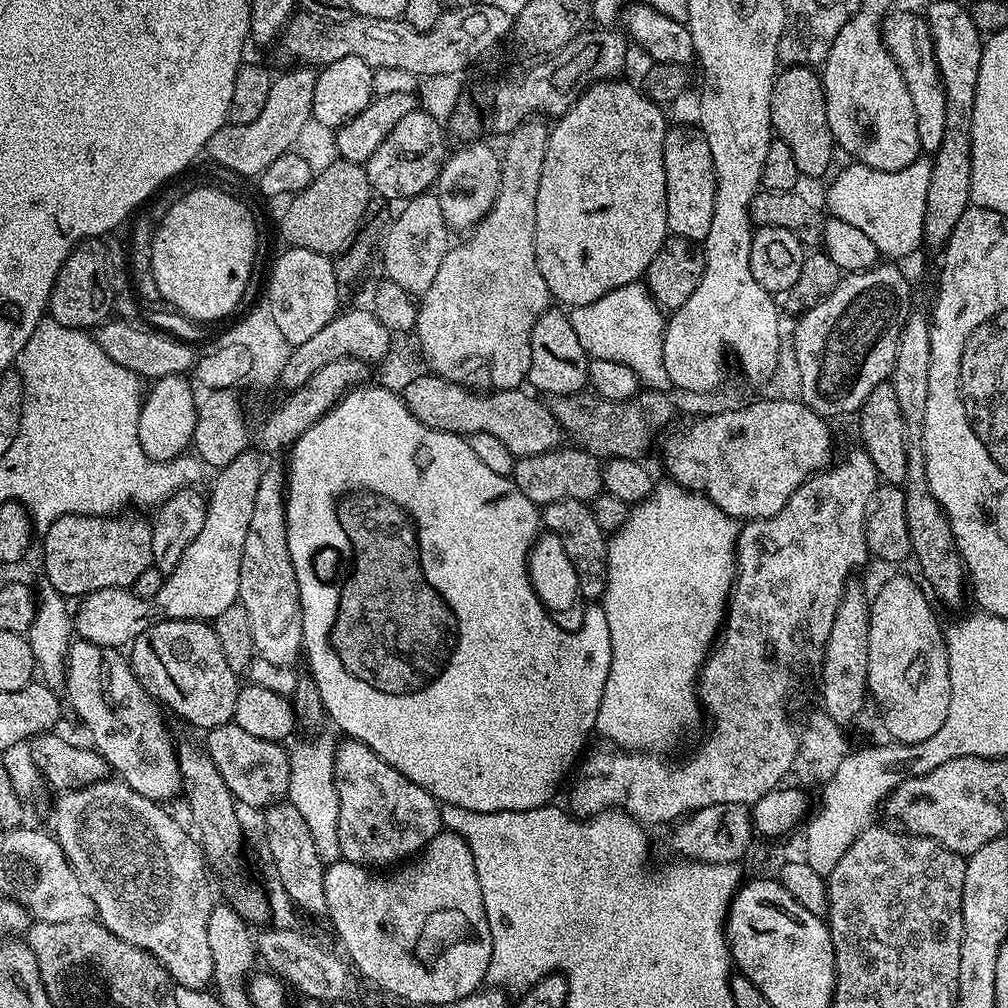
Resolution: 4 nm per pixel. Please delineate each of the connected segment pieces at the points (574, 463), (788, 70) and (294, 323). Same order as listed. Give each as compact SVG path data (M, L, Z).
M561 446L533 456L521 456L511 479L515 480L518 490L538 506L558 502L559 500L592 501L604 491L604 470L601 461L593 453L580 446L567 448Z
M789 65L777 73L771 92L771 124L777 139L787 143L803 177L816 178L827 172L836 143L826 117L823 79L813 67Z
M291 246L283 249L285 252L272 264L272 273L268 276L268 296L266 303L270 306L270 314L274 314L274 323L277 324L279 332L294 346L307 342L322 326L326 326L341 311L340 291L342 285L335 278L333 261L329 257L318 254L314 250L305 248L293 248Z

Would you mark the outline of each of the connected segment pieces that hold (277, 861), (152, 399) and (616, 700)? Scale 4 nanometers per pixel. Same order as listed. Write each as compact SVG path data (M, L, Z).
M287 802L271 804L263 809L264 844L268 847L268 856L276 867L276 876L284 887L284 892L304 912L312 916L323 917L327 913L326 882L324 881L325 865L318 858L318 850L314 846L314 837L310 834L310 826L302 819L302 814L294 810Z
M182 374L157 377L140 405L138 440L142 450L154 461L173 460L183 455L192 443L198 402L187 380Z
M675 482L667 483L668 484L657 483L655 487L653 487L652 493L629 511L626 522L621 528L617 528L615 532L611 533L610 539L608 540L608 577L604 583L602 607L606 614L606 626L610 626L610 650L612 651L612 657L610 658L610 674L606 674L606 686L602 690L602 706L598 706L598 718L596 719L595 731L597 733L601 732L601 734L608 739L605 741L611 742L613 745L619 746L624 750L660 750L660 747L662 747L663 744L676 744L687 734L688 731L691 730L692 723L694 723L699 716L702 716L702 708L698 703L698 677L701 668L704 667L704 661L708 659L712 650L712 645L717 639L718 633L721 631L728 606L728 594L732 590L732 581L736 579L737 574L736 539L739 538L741 529L741 525L738 521L730 514L726 514L718 506L714 506L714 502L710 502L707 496L699 492L694 492L690 488L685 488L683 484Z

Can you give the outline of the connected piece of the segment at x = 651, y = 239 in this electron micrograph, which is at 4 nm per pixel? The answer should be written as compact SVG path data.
M613 78L591 84L580 95L578 102L574 102L574 106L570 106L570 110L566 110L566 114L551 125L536 199L536 261L538 270L542 270L542 279L548 287L548 295L557 305L568 310L578 306L590 306L590 302L598 302L598 298L610 294L610 290L618 290L618 286L637 283L647 273L650 262L654 262L654 254L662 250L665 240L670 235L666 214L666 170L664 169L664 143L670 124L669 121L664 121L664 112L665 109L655 104L637 85L635 88L634 85L627 84L624 78Z

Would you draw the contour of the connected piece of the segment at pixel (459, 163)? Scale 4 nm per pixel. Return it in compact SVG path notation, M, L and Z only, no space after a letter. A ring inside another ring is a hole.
M468 142L456 153L445 159L442 170L434 185L434 195L438 198L438 206L442 206L442 214L446 218L449 229L456 228L461 234L467 233L484 219L494 206L494 198L500 185L500 165L502 156L488 144Z

